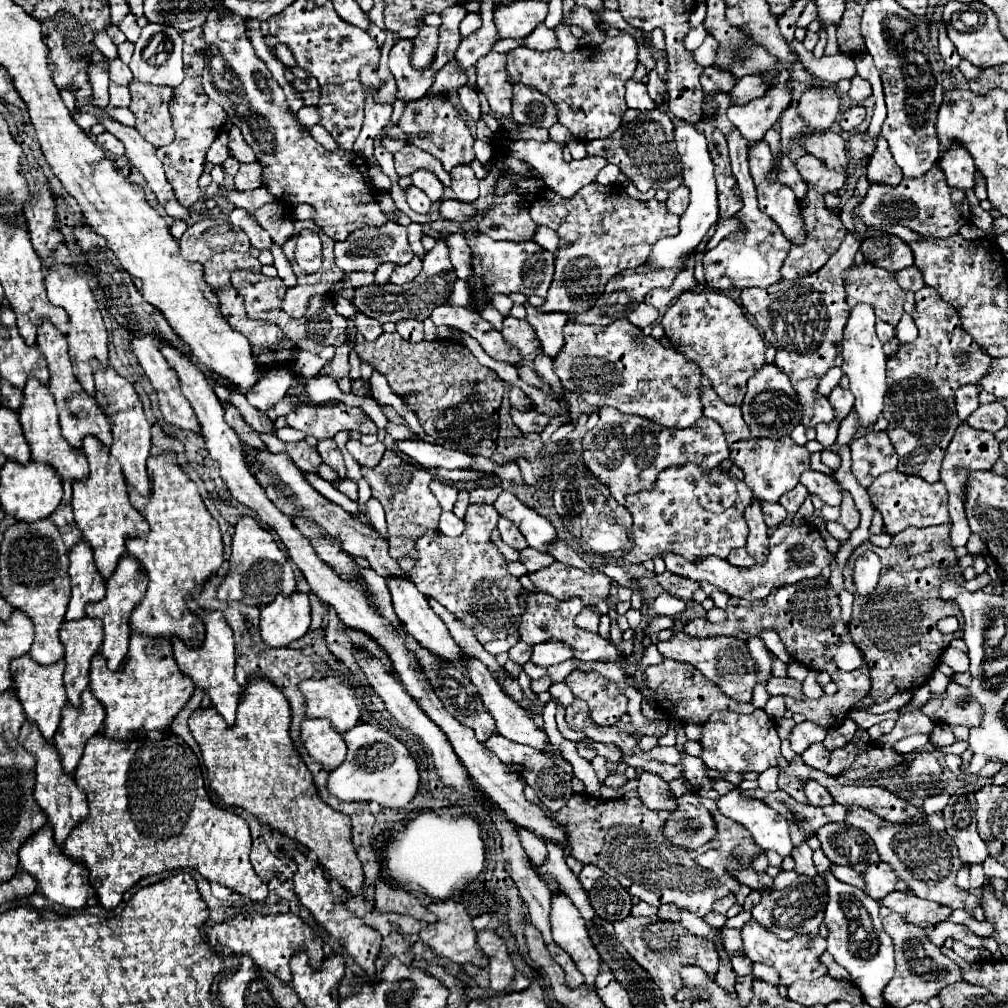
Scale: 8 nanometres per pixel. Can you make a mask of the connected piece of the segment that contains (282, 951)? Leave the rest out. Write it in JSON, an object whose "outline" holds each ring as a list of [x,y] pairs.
{"outline":[[[246,912],[246,914],[236,914],[236,916],[216,924],[216,926],[210,926],[206,932],[208,932],[208,940],[214,948],[226,946],[232,952],[250,954],[260,968],[274,972],[285,984],[288,984],[292,978],[289,963],[296,950],[304,950],[308,956],[312,956],[310,964],[314,968],[318,968],[322,962],[320,958],[324,958],[322,938],[316,936],[316,932],[304,920],[300,920],[296,914],[262,916],[256,912]]]}

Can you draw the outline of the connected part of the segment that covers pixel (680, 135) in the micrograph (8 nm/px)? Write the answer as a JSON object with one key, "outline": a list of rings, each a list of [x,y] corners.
{"outline":[[[674,120],[674,126],[676,126],[674,140],[676,140],[678,154],[680,154],[680,160],[684,166],[684,184],[690,188],[690,204],[688,204],[688,210],[680,218],[680,234],[654,244],[654,252],[652,252],[650,260],[646,262],[652,268],[660,268],[660,266],[672,268],[674,264],[678,264],[678,260],[682,256],[696,250],[696,246],[700,244],[704,234],[720,218],[718,216],[718,192],[716,192],[716,180],[714,180],[714,164],[712,164],[712,158],[708,154],[706,136],[684,120]]]}

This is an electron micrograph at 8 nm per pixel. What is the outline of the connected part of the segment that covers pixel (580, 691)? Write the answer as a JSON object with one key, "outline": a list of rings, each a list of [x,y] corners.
{"outline":[[[572,672],[566,678],[574,696],[588,702],[592,720],[600,726],[614,726],[622,714],[626,714],[628,698],[608,678],[594,672]]]}

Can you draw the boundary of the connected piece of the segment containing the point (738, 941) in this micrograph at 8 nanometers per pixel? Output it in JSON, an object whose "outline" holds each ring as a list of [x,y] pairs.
{"outline":[[[722,926],[723,944],[728,953],[744,953],[741,930]]]}

